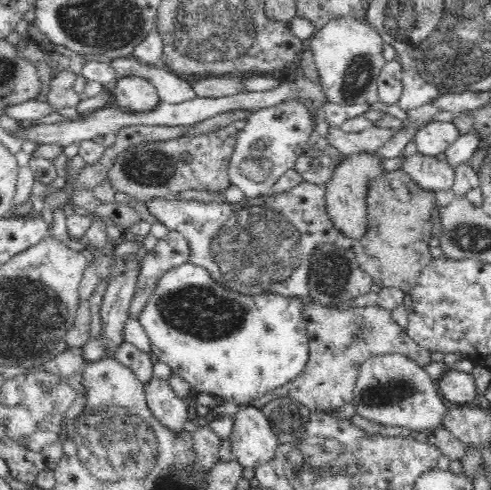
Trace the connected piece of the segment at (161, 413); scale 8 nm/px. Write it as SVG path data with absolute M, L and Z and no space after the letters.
M152 376L144 384L145 397L152 415L160 421L160 424L171 434L178 438L184 432L184 424L188 422L188 406L180 397L175 395L168 379Z

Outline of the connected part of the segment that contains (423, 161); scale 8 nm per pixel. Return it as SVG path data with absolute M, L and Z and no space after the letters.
M414 154L408 156L404 162L404 169L412 180L423 190L447 191L453 190L456 180L456 170L446 161L440 161L436 157Z

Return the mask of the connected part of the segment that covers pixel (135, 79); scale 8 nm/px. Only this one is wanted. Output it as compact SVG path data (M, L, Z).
M141 76L118 77L112 87L112 102L131 112L146 112L160 104L156 87Z

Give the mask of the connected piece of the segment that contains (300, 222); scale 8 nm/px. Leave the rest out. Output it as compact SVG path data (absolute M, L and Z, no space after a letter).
M302 182L295 188L290 188L284 193L268 194L263 197L254 199L246 199L240 203L230 204L227 201L222 204L212 204L210 202L183 202L182 200L172 200L158 198L158 200L152 200L150 204L147 204L148 212L150 215L154 215L159 222L162 222L169 231L177 231L180 235L186 238L190 247L190 256L188 256L188 263L202 267L210 273L212 279L217 284L224 286L230 290L234 290L243 296L262 296L262 294L278 294L292 300L306 300L309 298L309 272L311 265L311 256L320 244L334 244L336 248L340 249L352 249L353 244L356 242L352 238L346 236L342 231L338 230L330 216L328 215L328 208L326 205L326 190L325 186L320 184L313 184L310 182Z

